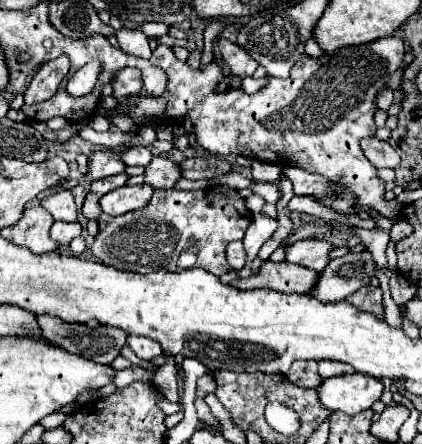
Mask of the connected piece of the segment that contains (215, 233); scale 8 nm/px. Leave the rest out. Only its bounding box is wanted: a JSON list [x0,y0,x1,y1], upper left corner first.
[91,186,251,276]

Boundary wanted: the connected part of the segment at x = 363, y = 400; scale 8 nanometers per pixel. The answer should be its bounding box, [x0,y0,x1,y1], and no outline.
[317,374,383,414]

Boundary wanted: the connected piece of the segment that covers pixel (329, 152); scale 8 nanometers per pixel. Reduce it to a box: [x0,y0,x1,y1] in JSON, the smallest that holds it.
[111,36,403,218]

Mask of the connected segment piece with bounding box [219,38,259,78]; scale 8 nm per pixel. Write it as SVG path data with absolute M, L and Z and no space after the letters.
M219 40L219 48L221 48L221 54L223 54L223 60L229 64L231 72L245 78L245 76L251 76L255 72L255 68L259 66L241 46L229 42L229 40Z

